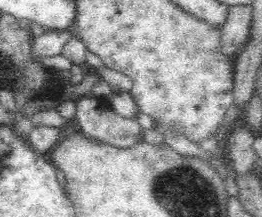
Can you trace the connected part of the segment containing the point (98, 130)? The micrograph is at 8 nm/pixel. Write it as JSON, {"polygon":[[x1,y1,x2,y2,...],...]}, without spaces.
{"polygon":[[84,95,75,101,74,118,80,125,80,131,96,142,127,148,140,143,141,125,134,118,114,113,103,98]]}

